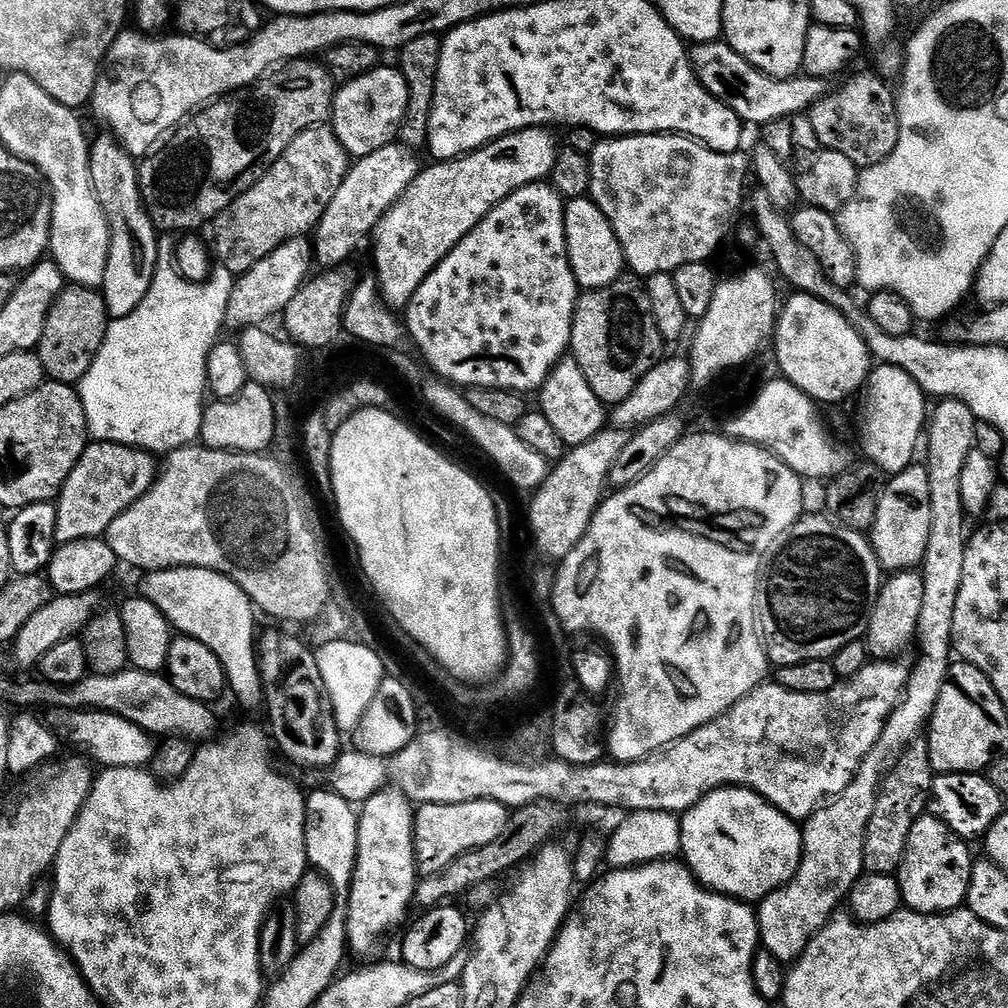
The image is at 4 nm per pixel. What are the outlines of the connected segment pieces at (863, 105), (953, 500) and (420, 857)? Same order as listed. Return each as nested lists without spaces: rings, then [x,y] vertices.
[[[860,72],[850,77],[841,88],[825,91],[807,113],[819,147],[841,152],[860,170],[881,164],[900,141],[897,97],[893,89],[891,92],[884,85],[887,84],[885,77],[872,72]]]
[[[957,398],[943,399],[939,401],[938,408],[933,409],[932,417],[928,426],[928,461],[926,467],[931,486],[931,538],[927,544],[927,554],[922,565],[924,577],[924,601],[922,611],[917,624],[916,640],[923,653],[911,667],[908,676],[908,684],[905,688],[904,699],[892,712],[890,718],[884,724],[883,732],[878,742],[871,748],[870,754],[863,760],[862,766],[851,780],[850,786],[837,796],[833,801],[822,806],[819,811],[812,813],[803,823],[804,833],[804,856],[800,861],[799,870],[795,877],[780,889],[764,897],[758,906],[758,919],[760,921],[761,943],[777,961],[794,962],[808,948],[813,937],[817,935],[829,922],[832,915],[839,909],[838,904],[851,893],[853,886],[864,874],[865,860],[865,834],[868,829],[870,818],[879,798],[880,789],[886,776],[897,764],[900,757],[905,754],[909,746],[919,739],[927,729],[931,721],[933,711],[940,700],[941,692],[948,680],[948,672],[952,665],[954,645],[952,642],[952,627],[954,626],[954,606],[958,602],[958,594],[962,586],[962,566],[964,555],[968,549],[970,539],[969,529],[964,529],[966,513],[961,494],[961,474],[966,458],[975,451],[977,440],[977,426],[979,424],[973,410],[964,401]]]
[[[493,800],[470,804],[424,804],[416,811],[416,860],[421,875],[437,875],[462,854],[489,845],[508,828],[509,809]]]

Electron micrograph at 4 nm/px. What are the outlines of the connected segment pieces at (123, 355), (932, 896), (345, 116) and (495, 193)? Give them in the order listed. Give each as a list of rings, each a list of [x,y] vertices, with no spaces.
[[[161,251],[154,282],[146,298],[126,318],[109,323],[107,337],[78,385],[89,435],[95,441],[167,454],[174,449],[191,447],[199,439],[206,407],[206,382],[210,380],[210,361],[214,344],[227,321],[235,281],[232,272],[221,268],[213,271],[207,281],[188,280],[179,272],[173,253]]]
[[[935,814],[919,816],[912,827],[912,835],[914,842],[909,842],[906,846],[902,871],[898,876],[903,903],[914,912],[947,914],[956,911],[967,901],[972,881],[974,855],[972,856],[971,850],[968,849],[969,841],[959,836],[950,825]]]
[[[381,64],[372,71],[360,75],[356,79],[345,81],[338,89],[333,100],[332,129],[336,137],[342,142],[349,157],[353,159],[364,158],[373,152],[393,143],[402,126],[403,120],[407,119],[409,106],[409,83],[406,82],[405,74],[398,66]]]
[[[544,126],[539,128],[523,128],[521,132],[510,132],[508,135],[500,136],[492,141],[492,143],[484,145],[483,148],[477,148],[475,152],[469,152],[447,162],[429,163],[429,168],[427,166],[417,174],[409,188],[401,195],[400,200],[385,213],[388,220],[385,220],[384,217],[381,218],[384,222],[384,244],[380,244],[380,249],[374,252],[377,272],[375,275],[378,277],[378,287],[384,299],[388,301],[393,309],[407,309],[410,301],[415,297],[416,291],[420,289],[425,278],[438,266],[438,262],[442,262],[442,258],[446,258],[446,254],[450,254],[450,250],[454,250],[454,246],[458,246],[458,242],[462,242],[462,238],[466,238],[466,234],[470,234],[470,230],[474,230],[474,226],[478,226],[478,222],[482,222],[482,218],[486,218],[486,214],[494,211],[507,196],[514,194],[519,188],[525,188],[527,184],[539,184],[547,181],[555,173],[558,147],[556,148],[555,138],[548,132],[551,131]]]

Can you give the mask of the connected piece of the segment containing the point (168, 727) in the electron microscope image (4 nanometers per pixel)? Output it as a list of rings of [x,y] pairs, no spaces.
[[[128,668],[116,675],[91,673],[75,683],[80,710],[111,712],[132,721],[151,735],[170,736],[174,733],[193,740],[207,741],[218,728],[218,720],[207,703],[182,694],[171,680],[157,672]]]

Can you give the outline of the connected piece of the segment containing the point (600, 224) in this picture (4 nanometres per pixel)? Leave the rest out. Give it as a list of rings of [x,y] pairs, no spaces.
[[[572,198],[567,201],[564,229],[568,238],[568,260],[572,263],[581,289],[608,288],[623,277],[620,276],[626,272],[623,246],[612,222],[591,198]]]

